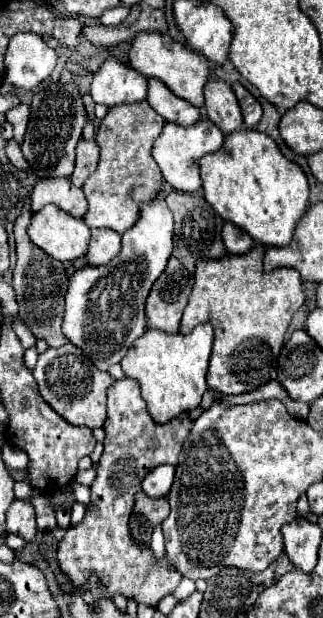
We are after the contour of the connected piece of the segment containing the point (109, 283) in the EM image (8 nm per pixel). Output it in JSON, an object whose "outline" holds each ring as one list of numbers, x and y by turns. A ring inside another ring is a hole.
{"outline":[[157,198,149,204,145,204,141,208,141,216,135,222,133,228,129,228,123,234,123,248,121,254,115,256,109,264,105,266,87,266,77,270,71,278,69,278,69,286,67,286,67,294,65,294,65,314,63,314,63,334,67,336,67,340,71,344,75,344,79,350,85,352,85,356,99,368,99,370,107,370,109,366,121,362,121,358,127,354,129,346,133,344,135,338,139,338,145,330,147,330,147,322,145,322,145,300,147,294,153,286,153,282,161,276,161,272,167,266,167,260,171,256,171,246,173,246,173,214,167,208,165,200],[107,296,109,298,109,308,99,310,99,298]]}

